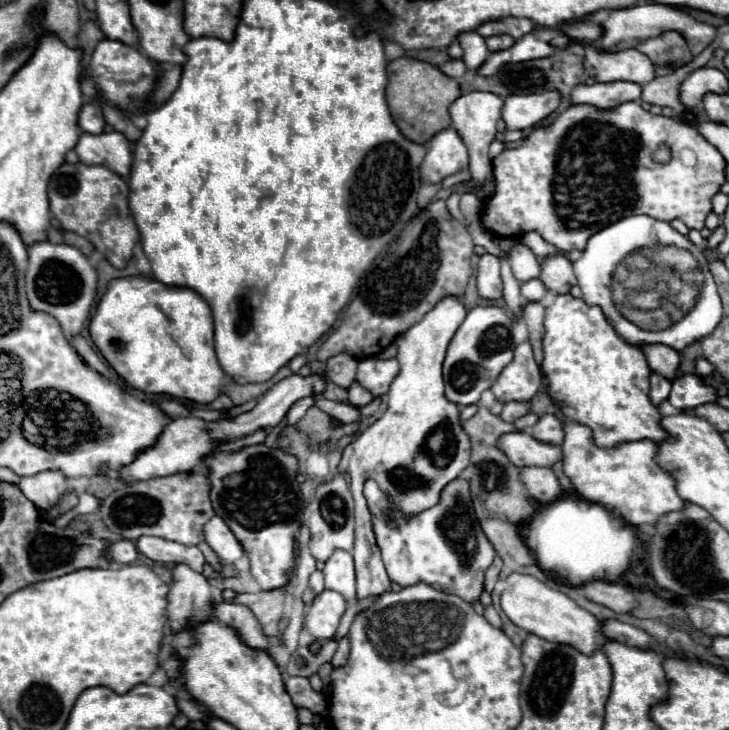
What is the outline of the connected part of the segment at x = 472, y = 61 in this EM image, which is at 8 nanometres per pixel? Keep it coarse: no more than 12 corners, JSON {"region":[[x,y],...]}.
{"region":[[477,32],[459,34],[465,52],[463,62],[469,70],[477,70],[489,50]]}

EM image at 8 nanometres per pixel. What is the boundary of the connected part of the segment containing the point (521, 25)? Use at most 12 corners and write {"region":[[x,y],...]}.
{"region":[[501,18],[481,24],[483,38],[509,34],[515,40],[535,28],[529,18]]}

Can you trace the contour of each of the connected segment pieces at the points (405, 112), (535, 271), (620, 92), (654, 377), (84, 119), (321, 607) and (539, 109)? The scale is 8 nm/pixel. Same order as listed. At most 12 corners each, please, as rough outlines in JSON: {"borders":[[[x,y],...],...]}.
{"borders":[[[407,56],[387,66],[403,136],[427,144],[451,126],[457,80]],[[521,240],[509,250],[511,270],[519,282],[539,276],[539,258]],[[635,82],[579,84],[571,100],[607,110],[641,100]],[[651,374],[649,398],[655,406],[669,398],[671,380]],[[83,104],[79,128],[101,134],[105,126],[99,104]],[[323,590],[303,628],[317,640],[333,638],[347,602]],[[557,90],[505,100],[507,130],[533,128],[561,104]]]}

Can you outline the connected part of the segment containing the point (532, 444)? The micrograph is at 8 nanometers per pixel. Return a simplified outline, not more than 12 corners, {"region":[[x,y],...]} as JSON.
{"region":[[527,432],[503,434],[497,446],[519,468],[553,466],[559,446]]}

